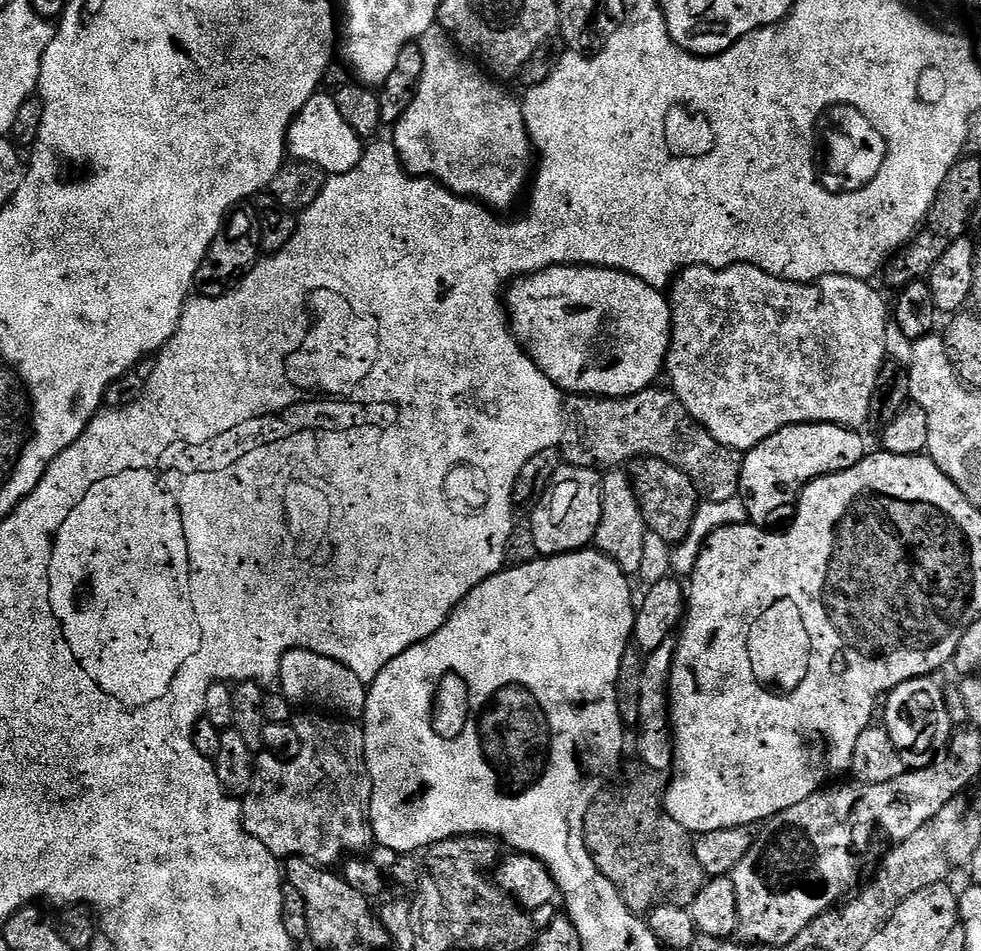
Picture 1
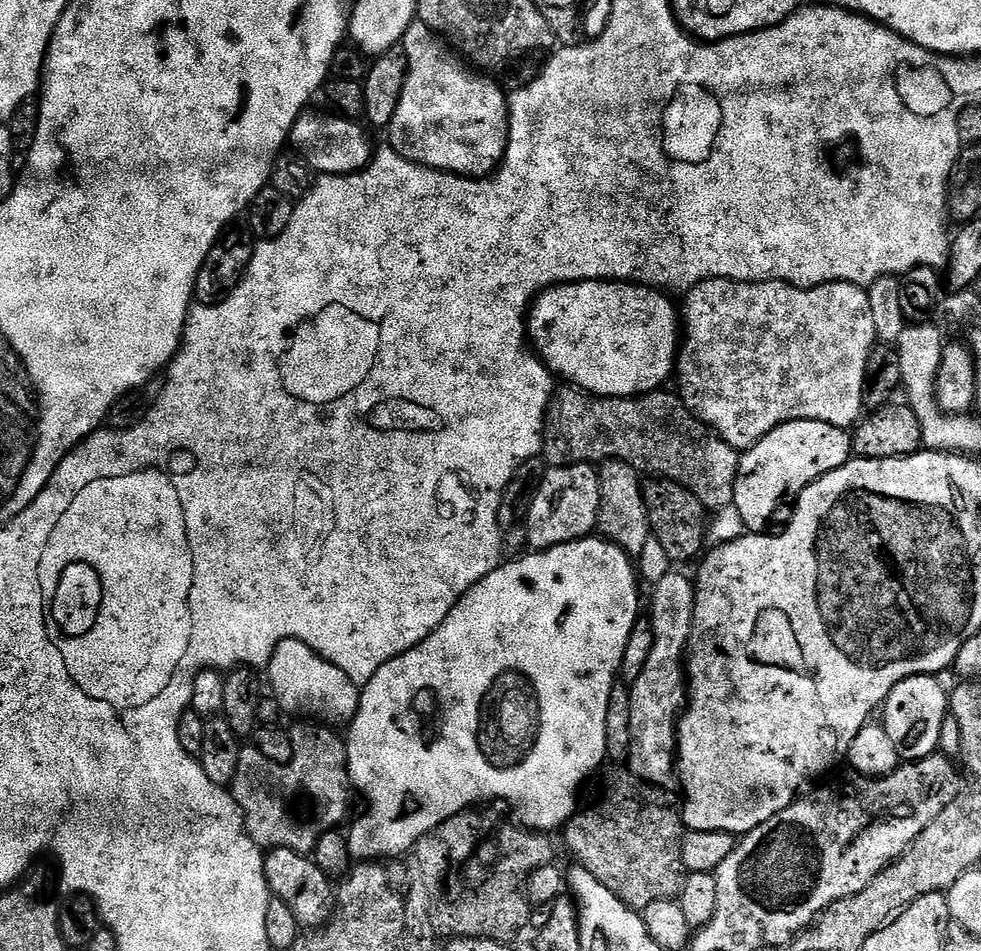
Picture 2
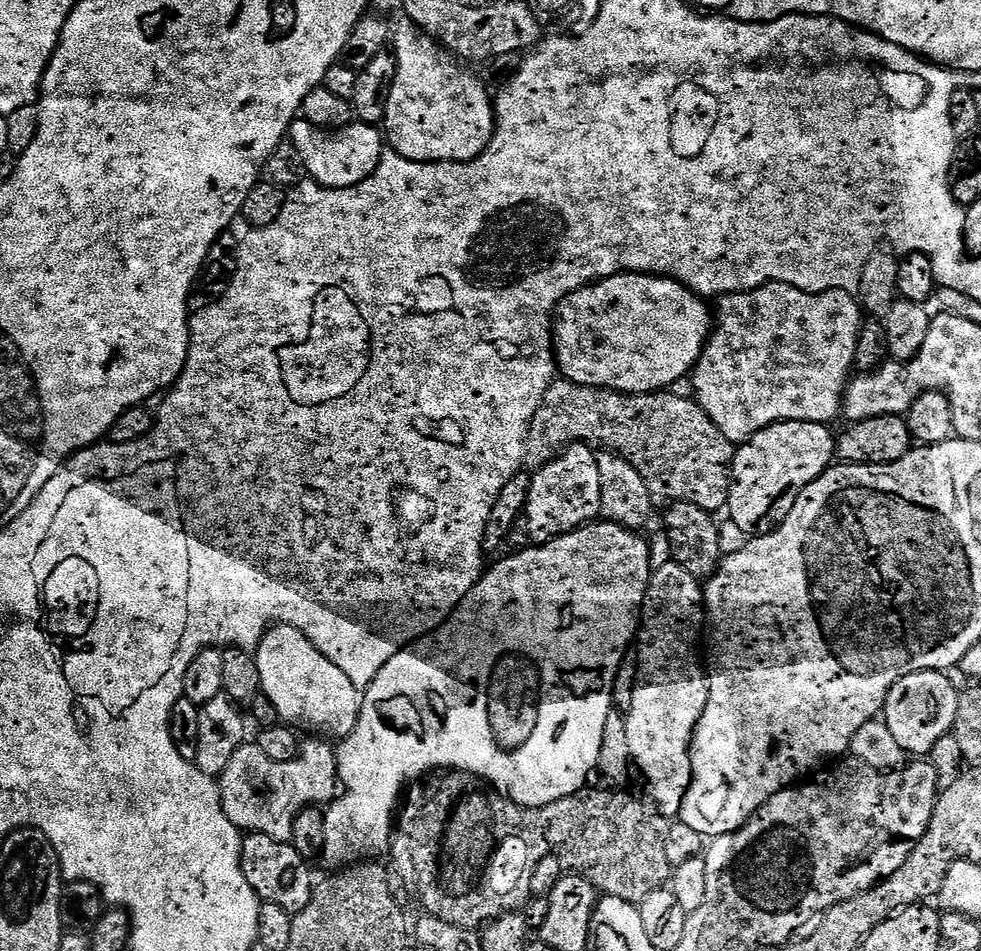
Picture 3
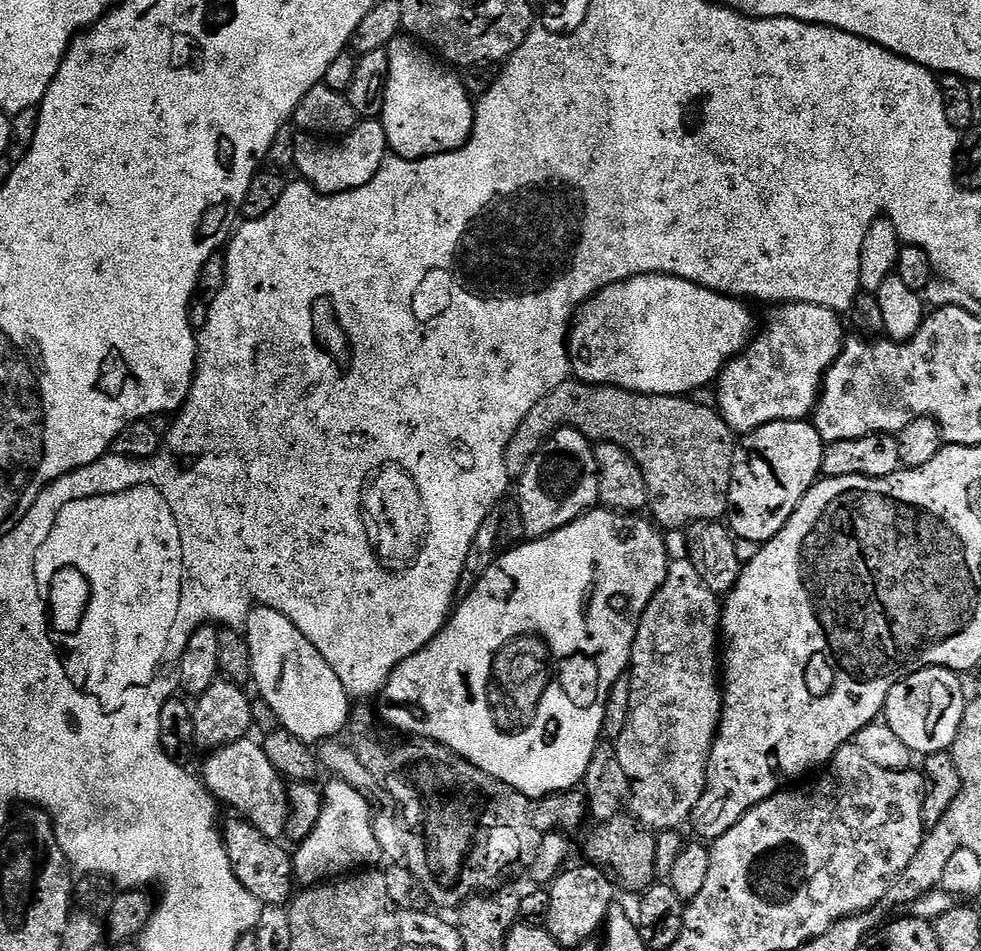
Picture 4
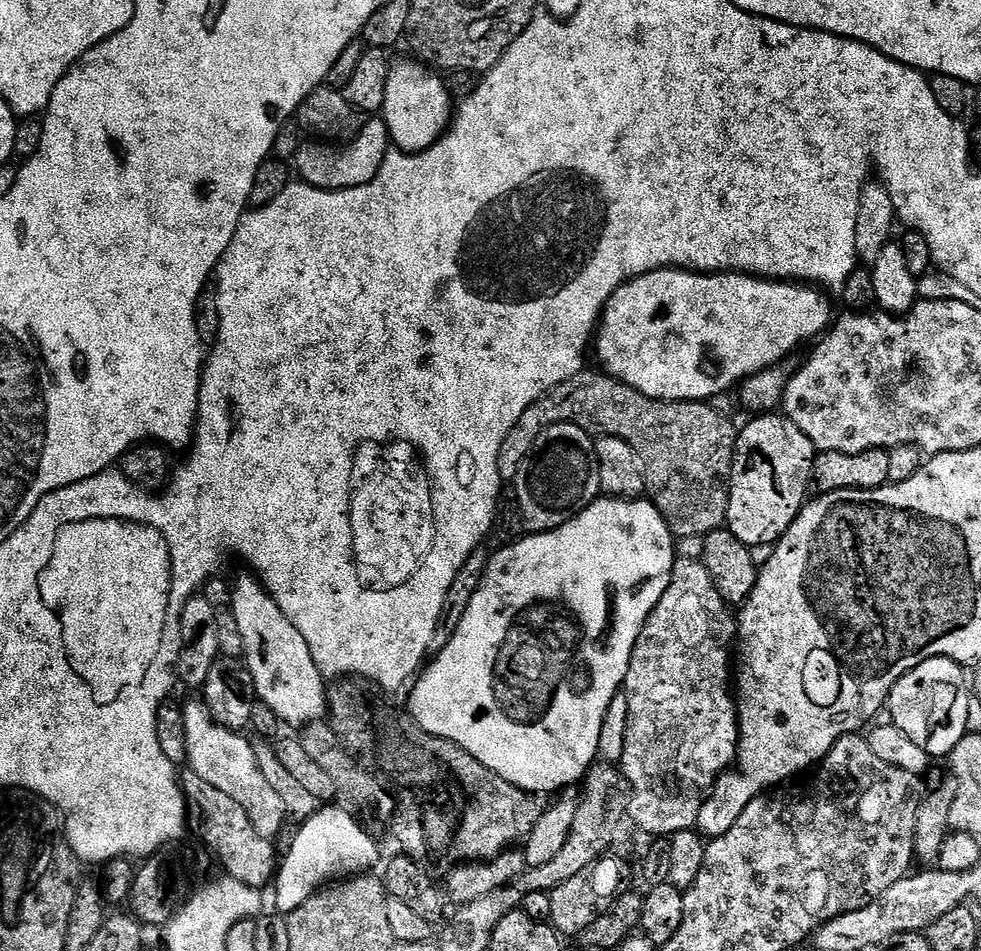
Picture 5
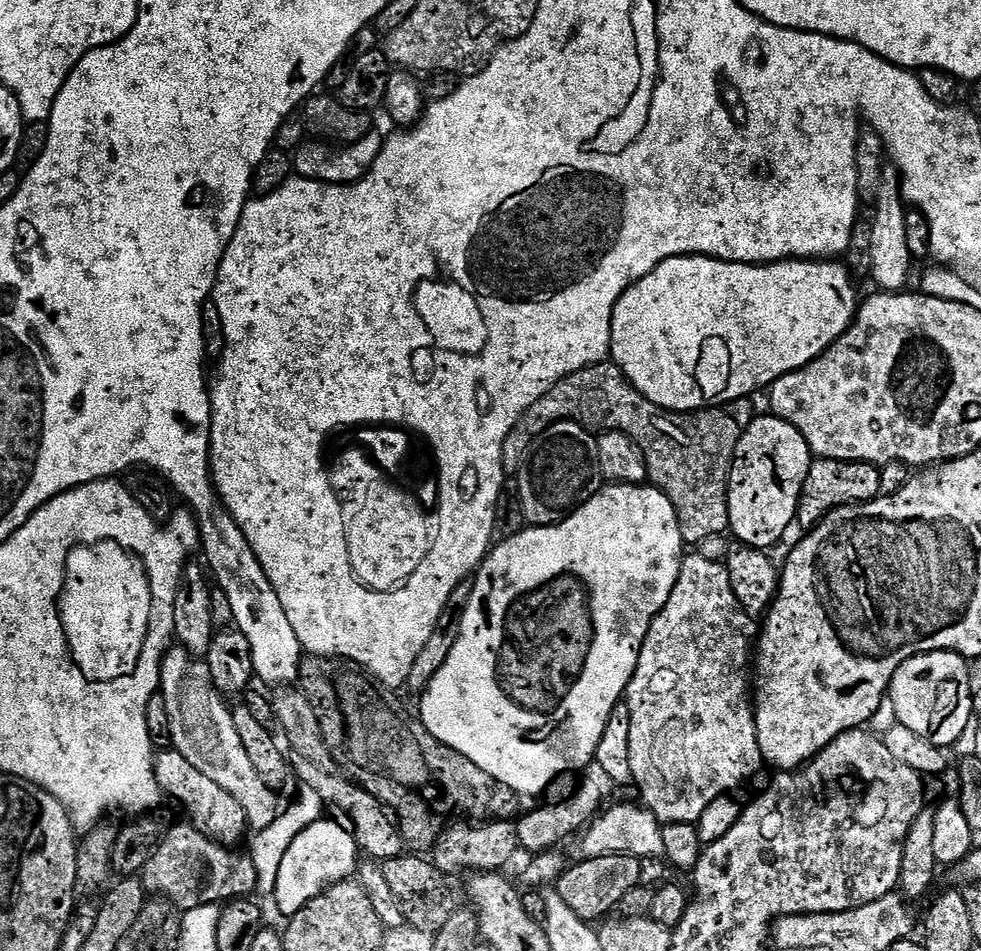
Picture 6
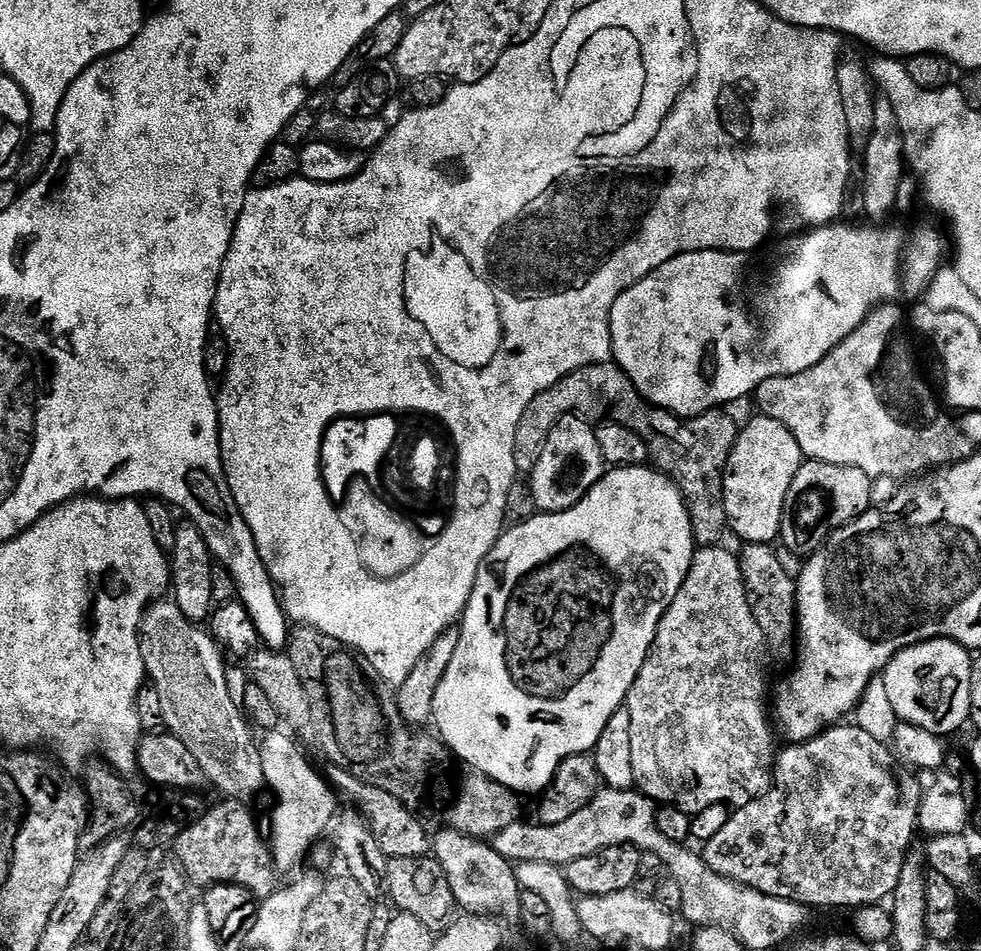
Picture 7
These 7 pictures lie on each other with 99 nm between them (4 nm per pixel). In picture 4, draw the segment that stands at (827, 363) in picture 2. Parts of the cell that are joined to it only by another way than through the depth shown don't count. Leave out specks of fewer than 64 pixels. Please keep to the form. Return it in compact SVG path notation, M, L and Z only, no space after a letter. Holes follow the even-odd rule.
M781 303L768 316L764 329L757 331L748 341L747 348L739 352L720 373L714 389L720 417L731 426L733 433L747 434L779 420L808 420L816 410L816 400L820 396L820 385L828 367L844 349L846 324L841 313L826 306L813 304Z

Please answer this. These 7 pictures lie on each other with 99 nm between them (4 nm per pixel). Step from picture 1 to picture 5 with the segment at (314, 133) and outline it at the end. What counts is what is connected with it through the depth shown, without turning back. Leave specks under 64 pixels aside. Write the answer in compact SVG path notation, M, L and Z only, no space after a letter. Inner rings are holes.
M368 118L364 128L352 140L343 146L332 142L304 142L296 151L294 168L300 171L299 179L315 188L324 188L328 192L337 192L343 188L366 186L382 170L382 162L390 150L388 127L382 118Z

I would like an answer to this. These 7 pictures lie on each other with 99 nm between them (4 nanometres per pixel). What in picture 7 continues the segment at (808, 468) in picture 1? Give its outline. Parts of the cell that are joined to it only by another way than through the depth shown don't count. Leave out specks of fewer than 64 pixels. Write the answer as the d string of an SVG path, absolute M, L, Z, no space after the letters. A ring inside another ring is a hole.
M756 414L746 427L739 429L732 453L728 455L728 464L724 468L724 518L730 532L741 536L744 544L771 545L779 537L786 494L801 463L798 442L794 442L794 434L790 434L782 422L774 422L774 418Z

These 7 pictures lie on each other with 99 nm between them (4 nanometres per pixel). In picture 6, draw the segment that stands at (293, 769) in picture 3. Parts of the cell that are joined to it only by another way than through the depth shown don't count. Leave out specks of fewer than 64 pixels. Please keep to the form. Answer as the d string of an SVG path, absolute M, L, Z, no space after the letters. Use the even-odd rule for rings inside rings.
M169 647L160 663L159 695L166 702L166 714L170 714L171 747L180 752L186 762L202 770L206 778L218 782L226 794L234 794L234 798L238 798L238 806L242 806L248 827L253 833L266 830L278 813L277 793L268 789L258 778L234 728L232 708L212 684L207 663L184 648Z

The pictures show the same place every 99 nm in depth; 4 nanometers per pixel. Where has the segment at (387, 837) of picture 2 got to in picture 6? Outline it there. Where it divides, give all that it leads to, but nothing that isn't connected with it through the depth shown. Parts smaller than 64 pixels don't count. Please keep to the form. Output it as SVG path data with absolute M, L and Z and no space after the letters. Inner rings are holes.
M609 483L557 524L545 528L528 526L524 531L514 534L514 538L499 541L484 557L484 563L472 580L470 602L466 602L454 650L450 650L446 662L442 662L442 670L434 674L434 678L419 697L419 720L430 734L434 734L434 738L438 738L438 742L458 750L458 754L474 762L478 770L510 786L510 790L519 792L524 798L546 791L563 772L572 772L575 768L591 765L611 712L616 704L625 699L628 684L638 666L640 647L644 645L652 620L660 613L662 606L666 606L674 590L674 582L678 582L680 562L685 555L684 535L680 529L678 514L674 514L674 506L670 506L670 498L666 498L664 492L647 483ZM321 818L313 825L307 826L290 844L290 848L282 857L282 864L278 869L277 886L274 895L276 908L290 918L306 906L318 894L322 894L330 886L341 884L349 879L358 867L358 847L356 838L339 819Z

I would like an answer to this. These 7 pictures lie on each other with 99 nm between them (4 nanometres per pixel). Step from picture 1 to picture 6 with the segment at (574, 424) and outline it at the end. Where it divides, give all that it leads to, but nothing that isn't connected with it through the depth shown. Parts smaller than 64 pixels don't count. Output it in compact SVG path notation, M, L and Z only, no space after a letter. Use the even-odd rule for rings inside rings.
M611 362L595 364L559 380L549 392L542 394L542 398L538 398L538 402L534 402L534 406L530 406L530 410L526 410L526 414L522 414L522 418L516 423L514 430L510 430L502 446L505 473L519 472L520 463L528 455L528 449L536 438L541 436L547 428L563 420L580 424L593 434L621 432L637 444L646 458L651 487L664 492L666 498L670 498L670 506L674 506L674 514L678 514L685 545L700 544L711 536L720 536L723 532L729 531L728 471L732 468L732 455L738 446L742 430L737 422L734 422L734 419L719 407L702 408L699 412L665 412L663 408L647 400L625 378L623 370L617 364Z

